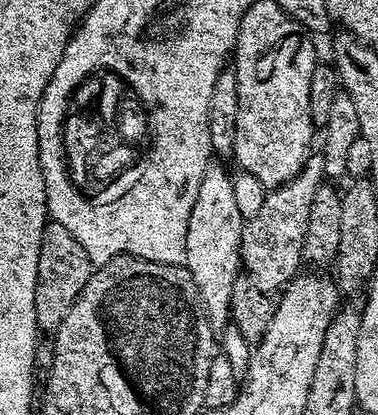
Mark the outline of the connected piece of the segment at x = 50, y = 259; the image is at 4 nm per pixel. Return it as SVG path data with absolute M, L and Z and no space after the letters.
M50 220L39 243L39 267L35 283L35 319L38 330L56 331L59 323L63 323L71 303L75 303L79 291L83 291L94 268L87 251L83 251L80 243L71 236L71 231Z

